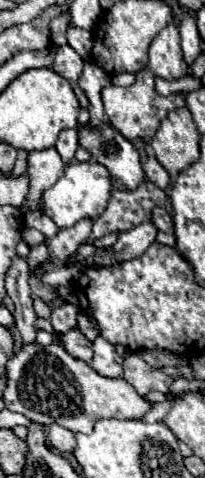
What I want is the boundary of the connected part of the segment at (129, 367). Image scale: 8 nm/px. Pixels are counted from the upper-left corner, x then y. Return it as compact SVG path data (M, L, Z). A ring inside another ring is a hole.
M131 352L129 356L125 356L125 362L123 362L123 378L135 386L135 390L141 394L141 396L147 396L149 392L153 390L159 390L163 394L167 394L169 386L173 384L173 378L171 376L165 376L161 370L157 368L151 368L143 356L139 352Z

